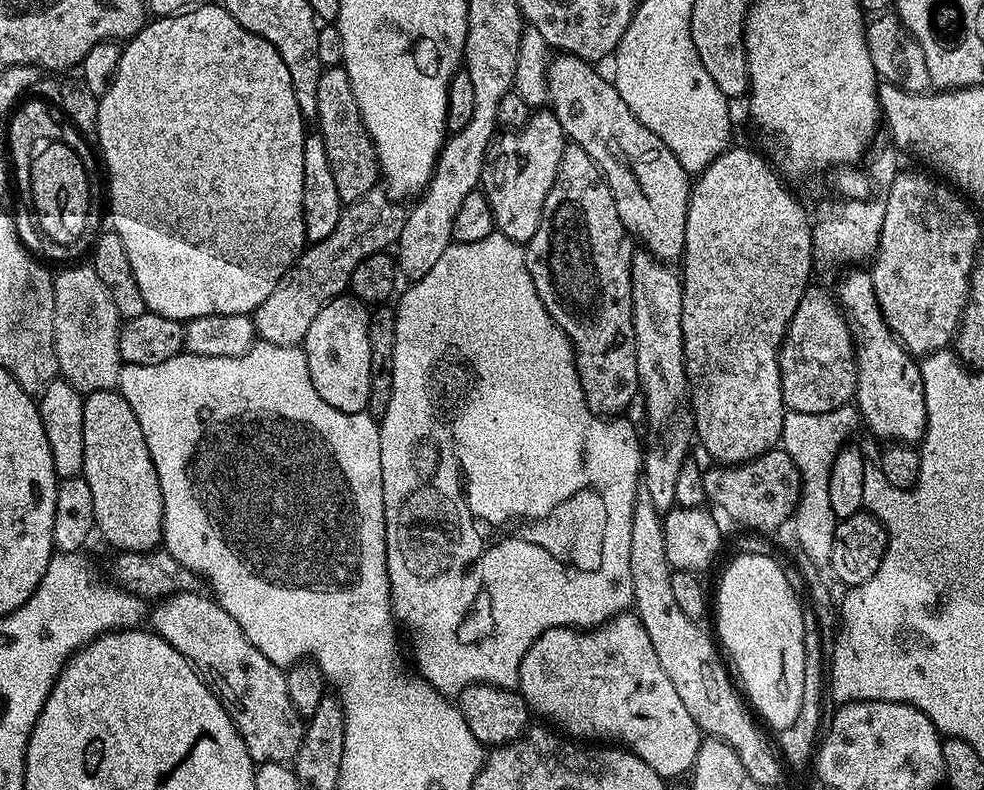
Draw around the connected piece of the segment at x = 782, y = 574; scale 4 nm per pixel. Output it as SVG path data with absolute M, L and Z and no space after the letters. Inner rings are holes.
M744 552L734 557L725 566L716 592L714 588L715 635L730 664L732 659L734 672L736 667L739 687L751 711L774 730L793 725L802 707L806 608L796 596L797 589L790 586L785 565L760 552Z

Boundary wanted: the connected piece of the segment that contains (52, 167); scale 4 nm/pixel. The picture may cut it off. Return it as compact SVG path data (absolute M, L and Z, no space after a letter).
M48 142L37 151L28 175L32 192L32 208L40 228L56 244L72 244L88 228L88 203L92 192L88 189L88 172L84 160L65 142Z

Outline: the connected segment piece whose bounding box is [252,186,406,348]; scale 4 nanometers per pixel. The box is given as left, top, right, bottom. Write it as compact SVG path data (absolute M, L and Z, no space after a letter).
M380 186L371 188L364 199L351 201L341 211L334 234L309 243L278 286L274 286L270 298L256 308L252 322L257 337L263 343L274 346L294 348L303 345L310 322L318 318L318 310L322 310L322 306L329 304L334 297L345 295L358 262L395 245L402 234L405 215L405 205L393 200Z

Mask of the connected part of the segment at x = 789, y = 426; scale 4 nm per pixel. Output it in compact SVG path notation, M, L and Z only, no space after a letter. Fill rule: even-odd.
M852 406L835 408L826 414L785 411L782 447L785 452L790 454L790 458L800 471L802 487L800 501L796 503L800 516L808 516L808 512L824 512L824 508L820 508L820 500L824 500L824 472L830 472L834 458L847 441L844 439L851 434L855 424L858 424L858 412Z

